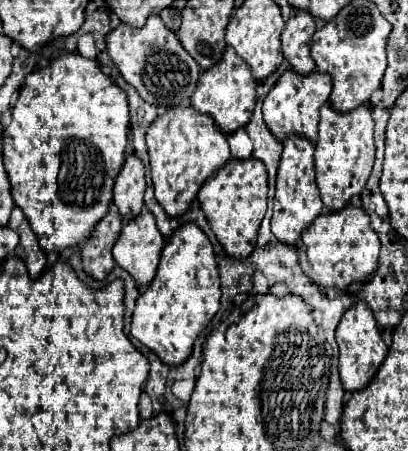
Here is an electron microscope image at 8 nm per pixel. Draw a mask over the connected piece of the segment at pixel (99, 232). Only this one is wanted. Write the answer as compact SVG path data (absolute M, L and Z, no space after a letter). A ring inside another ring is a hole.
M110 209L100 223L96 223L92 235L82 245L82 263L86 273L90 273L94 279L104 279L112 267L112 247L120 235L122 219L116 209Z

